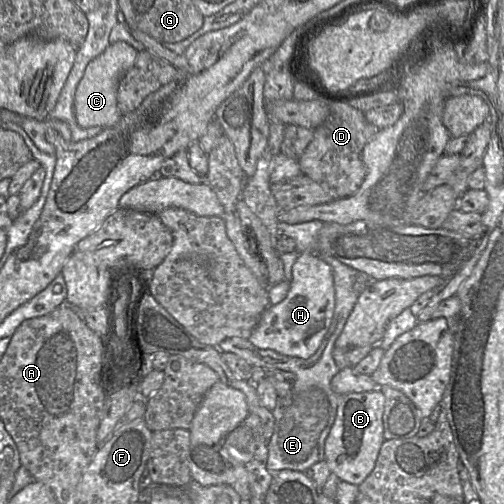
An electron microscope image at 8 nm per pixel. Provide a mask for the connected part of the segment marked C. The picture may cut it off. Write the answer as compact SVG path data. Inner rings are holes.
M126 42L110 44L100 55L91 60L77 85L74 96L74 113L81 128L114 126L122 114L117 106L117 90L122 75L133 66L138 51Z

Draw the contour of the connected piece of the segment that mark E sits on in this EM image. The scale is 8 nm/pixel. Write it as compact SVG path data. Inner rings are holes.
M317 252L316 254L332 268L335 288L335 309L329 330L320 347L311 357L303 359L283 355L272 349L260 349L253 345L248 339L239 337L227 338L217 346L221 352L231 352L240 358L243 358L252 367L259 366L266 371L280 369L283 371L289 371L296 376L292 390L286 396L278 397L276 406L272 411L275 425L272 437L268 442L267 459L267 469L271 473L276 473L281 470L306 472L313 464L325 460L325 441L335 421L337 407L341 397L340 394L337 394L331 388L331 381L340 370L333 359L333 350L335 348L335 343L360 295L360 293L357 293L354 290L354 282L356 281L357 274L362 271L355 270L334 257L331 260L327 258L324 253Z

